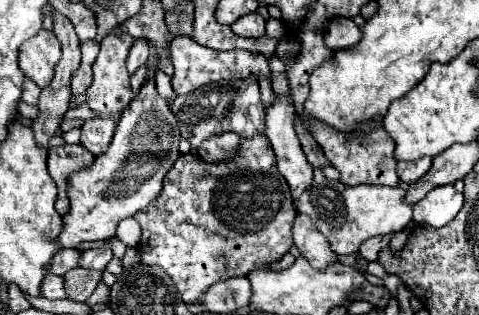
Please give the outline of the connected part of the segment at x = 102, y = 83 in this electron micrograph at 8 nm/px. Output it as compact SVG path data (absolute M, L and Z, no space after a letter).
M124 30L120 34L108 34L102 42L100 42L100 52L98 58L94 62L94 80L86 92L86 102L88 106L100 116L100 118L118 118L122 114L122 110L130 104L132 100L132 90L130 90L130 74L126 68L126 58L130 52L134 38Z

